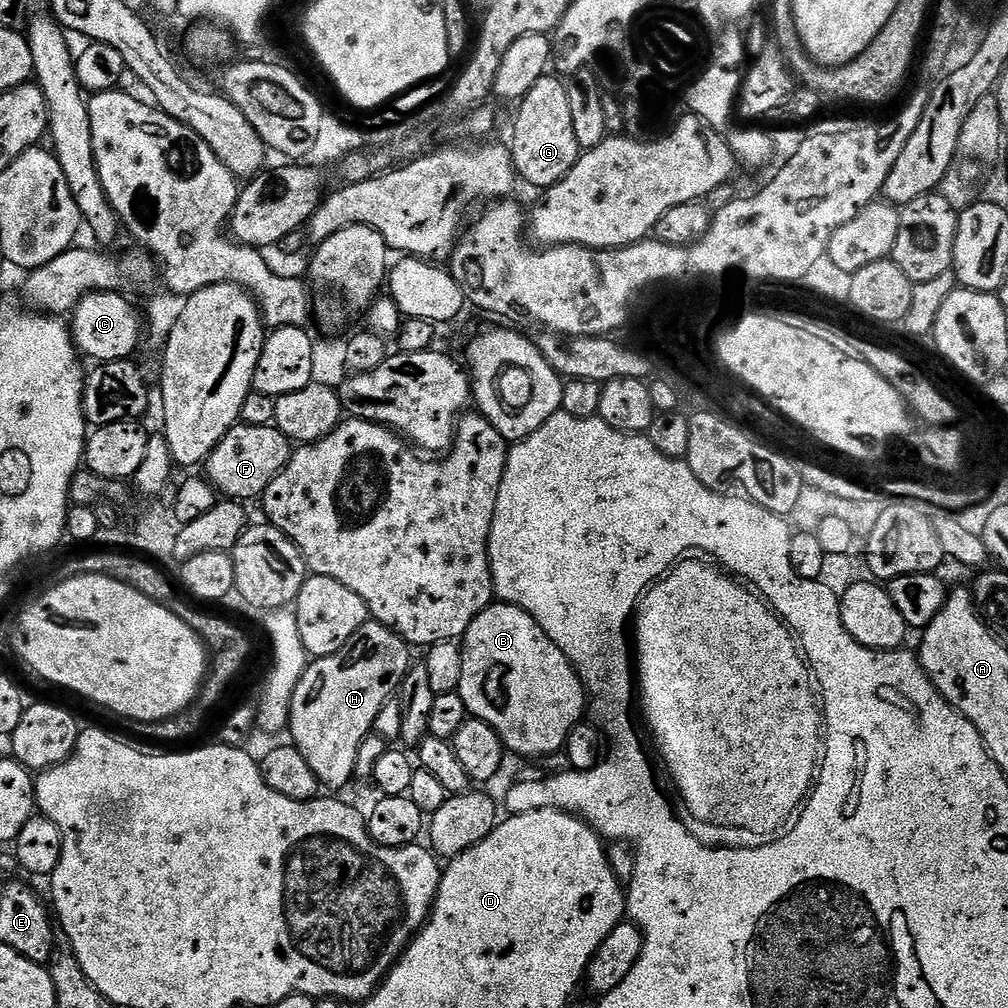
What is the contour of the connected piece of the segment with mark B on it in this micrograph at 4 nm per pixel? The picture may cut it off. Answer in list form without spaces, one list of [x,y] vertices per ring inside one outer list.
[[[493,602],[470,622],[460,644],[462,654],[462,682],[458,689],[462,702],[466,702],[469,717],[486,722],[498,734],[505,749],[516,756],[548,756],[565,747],[568,732],[586,716],[584,683],[574,666],[554,646],[554,642],[522,610],[513,604]]]

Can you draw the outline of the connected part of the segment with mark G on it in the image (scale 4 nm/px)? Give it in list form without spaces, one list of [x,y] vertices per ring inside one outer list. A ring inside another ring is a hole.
[[[545,74],[519,101],[516,125],[512,128],[512,164],[517,177],[539,190],[553,188],[578,163],[582,149],[574,135],[574,118],[570,118],[570,102],[566,102],[565,81],[556,74]]]

